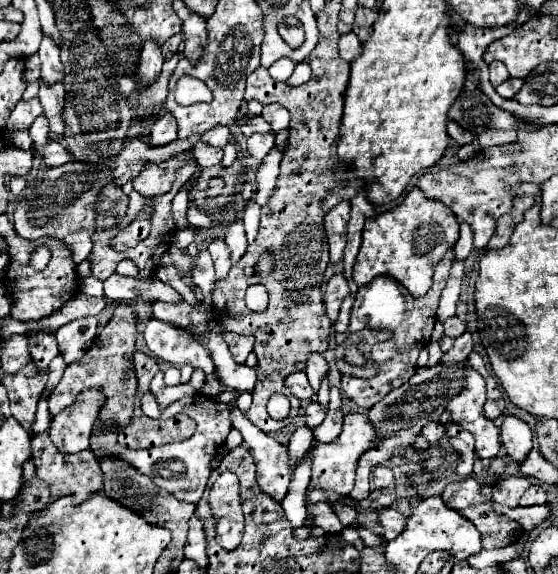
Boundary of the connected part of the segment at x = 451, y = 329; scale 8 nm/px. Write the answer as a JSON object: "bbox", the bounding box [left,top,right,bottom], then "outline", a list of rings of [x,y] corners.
{"bbox":[443,316,465,338],"outline":[[[457,316],[447,318],[443,326],[445,326],[445,334],[447,334],[447,336],[451,336],[451,338],[457,338],[457,336],[461,336],[461,334],[465,332],[465,324],[463,324]]]}

